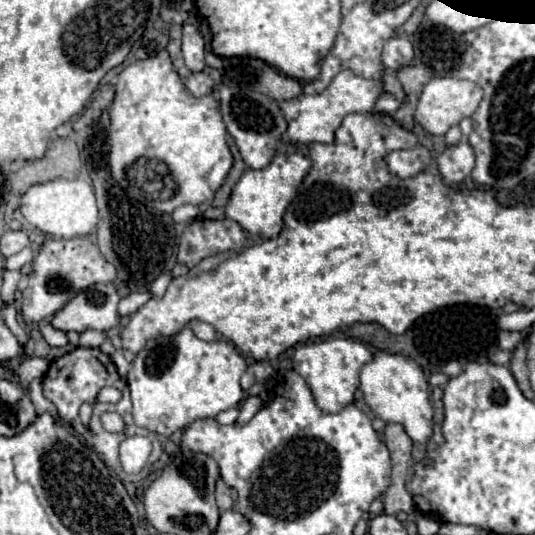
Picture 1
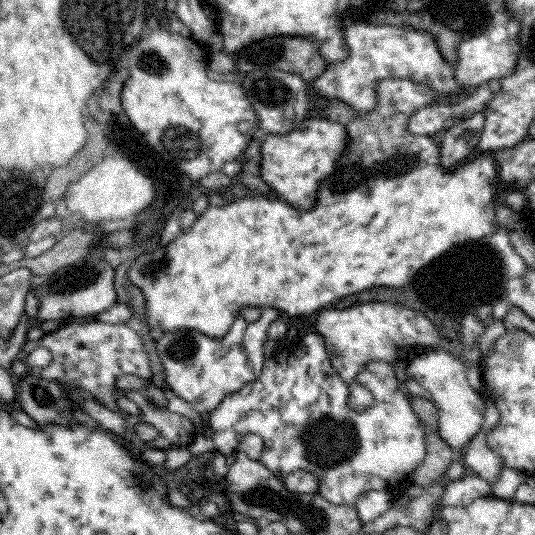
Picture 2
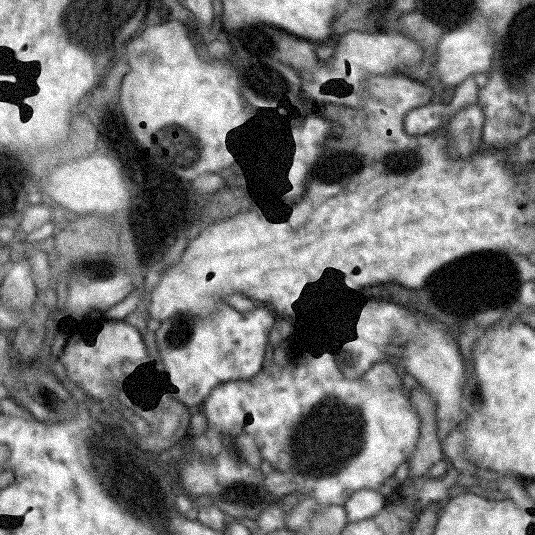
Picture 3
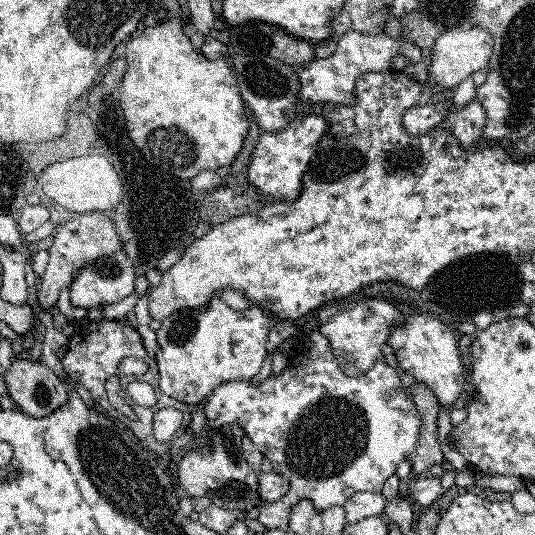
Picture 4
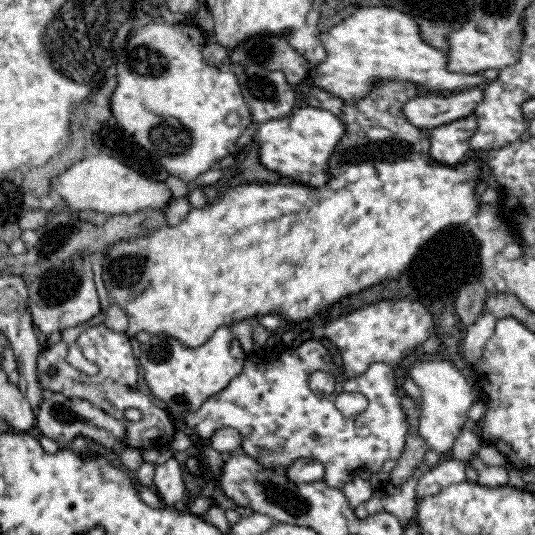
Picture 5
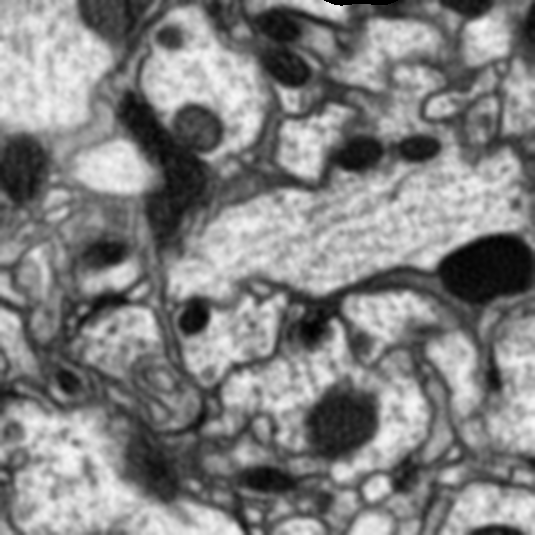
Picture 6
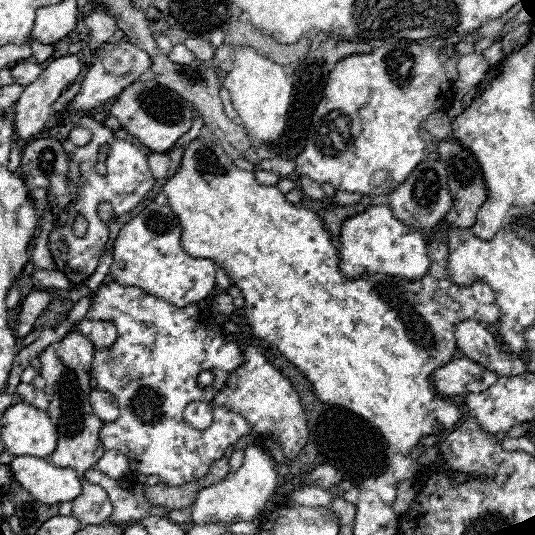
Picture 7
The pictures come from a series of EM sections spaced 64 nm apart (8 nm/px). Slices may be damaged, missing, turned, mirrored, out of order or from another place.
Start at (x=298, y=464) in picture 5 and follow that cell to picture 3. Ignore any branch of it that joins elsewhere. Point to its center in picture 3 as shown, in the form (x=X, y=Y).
(x=281, y=485)

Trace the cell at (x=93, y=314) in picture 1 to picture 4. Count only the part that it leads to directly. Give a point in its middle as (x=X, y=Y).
(x=111, y=279)

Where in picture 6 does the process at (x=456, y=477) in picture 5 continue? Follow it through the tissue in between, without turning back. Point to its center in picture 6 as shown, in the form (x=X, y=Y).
(x=456, y=476)

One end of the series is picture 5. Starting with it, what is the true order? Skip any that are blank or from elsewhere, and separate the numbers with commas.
5, 7, 2, 6, 3, 4, 1

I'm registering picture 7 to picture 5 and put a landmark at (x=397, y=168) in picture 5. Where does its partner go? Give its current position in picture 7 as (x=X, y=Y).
(x=402, y=344)

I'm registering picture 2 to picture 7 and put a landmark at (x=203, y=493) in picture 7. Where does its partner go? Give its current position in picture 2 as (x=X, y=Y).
(x=442, y=437)

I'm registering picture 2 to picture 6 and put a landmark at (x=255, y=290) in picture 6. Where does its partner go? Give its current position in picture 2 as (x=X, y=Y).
(x=242, y=314)

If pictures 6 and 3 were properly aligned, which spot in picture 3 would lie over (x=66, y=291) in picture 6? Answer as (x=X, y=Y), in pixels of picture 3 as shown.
(x=50, y=310)

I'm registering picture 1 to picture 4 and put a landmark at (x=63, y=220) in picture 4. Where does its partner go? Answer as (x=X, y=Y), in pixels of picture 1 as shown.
(x=45, y=246)

